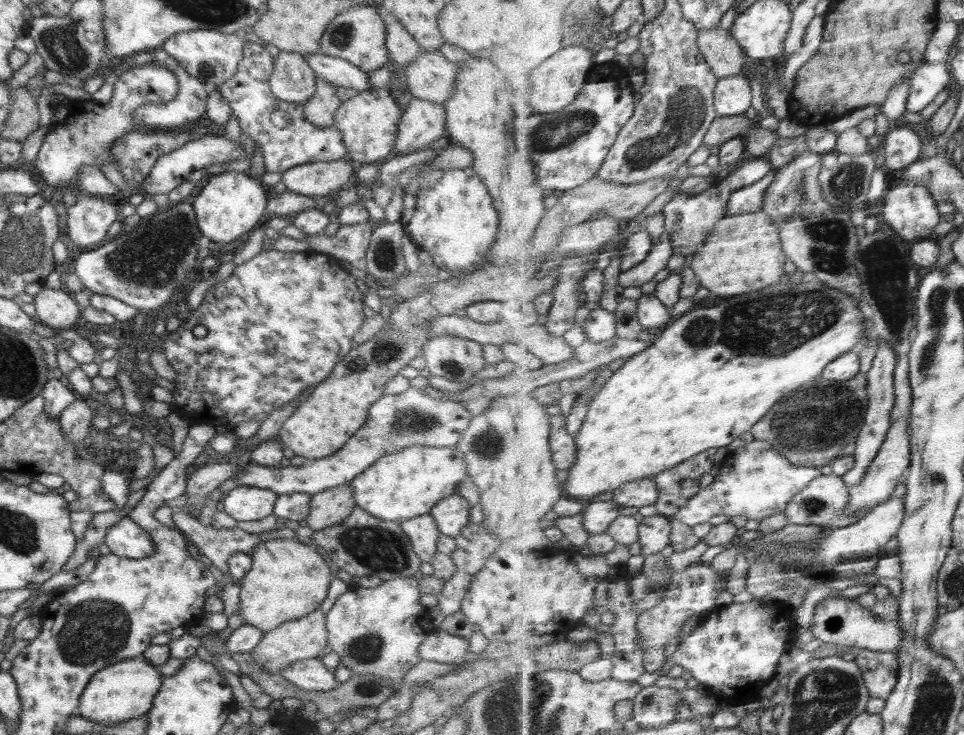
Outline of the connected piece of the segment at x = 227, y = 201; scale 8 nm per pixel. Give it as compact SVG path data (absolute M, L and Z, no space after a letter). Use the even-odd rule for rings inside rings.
M216 169L206 179L206 184L200 188L200 194L192 202L200 232L211 241L222 245L240 238L243 233L254 228L254 224L260 222L262 214L266 212L265 189L266 186L253 179L251 174Z

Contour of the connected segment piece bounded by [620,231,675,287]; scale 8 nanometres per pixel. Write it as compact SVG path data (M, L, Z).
M664 232L659 243L655 243L651 256L634 269L623 272L620 282L623 287L644 286L652 282L662 270L669 268L671 258L675 255L674 241L672 235Z

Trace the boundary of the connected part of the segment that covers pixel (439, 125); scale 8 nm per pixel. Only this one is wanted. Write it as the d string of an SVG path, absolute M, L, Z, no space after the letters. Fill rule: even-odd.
M412 97L398 123L395 150L400 152L400 155L407 155L426 149L428 146L439 145L446 141L447 126L445 124L446 111L443 105Z

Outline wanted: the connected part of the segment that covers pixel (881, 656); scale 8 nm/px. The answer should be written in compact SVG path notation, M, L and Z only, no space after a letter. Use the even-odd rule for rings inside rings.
M861 650L855 661L859 663L860 668L864 671L864 676L867 679L873 698L884 698L887 700L895 693L896 687L899 686L902 668L897 652ZM872 658L879 659L881 665L878 669L868 670L866 664Z

